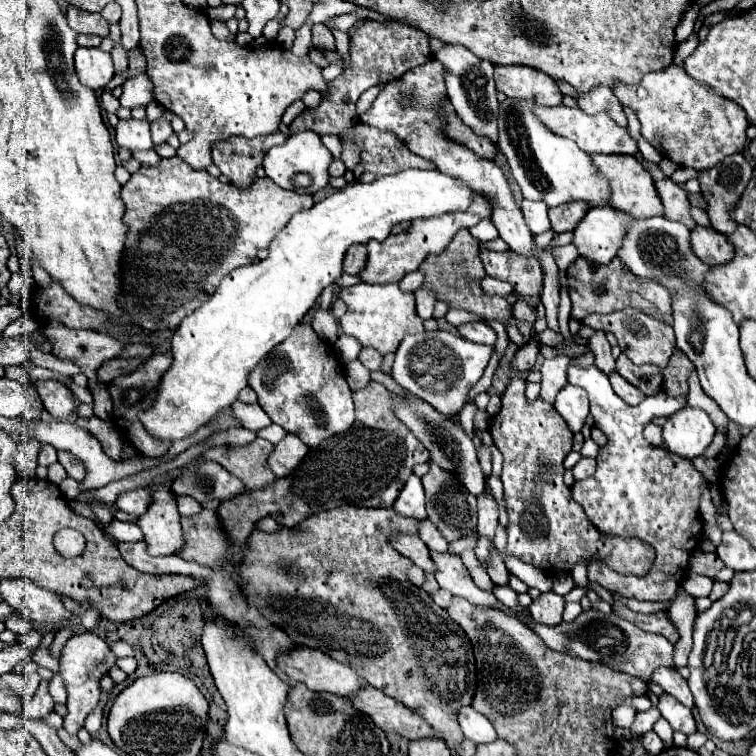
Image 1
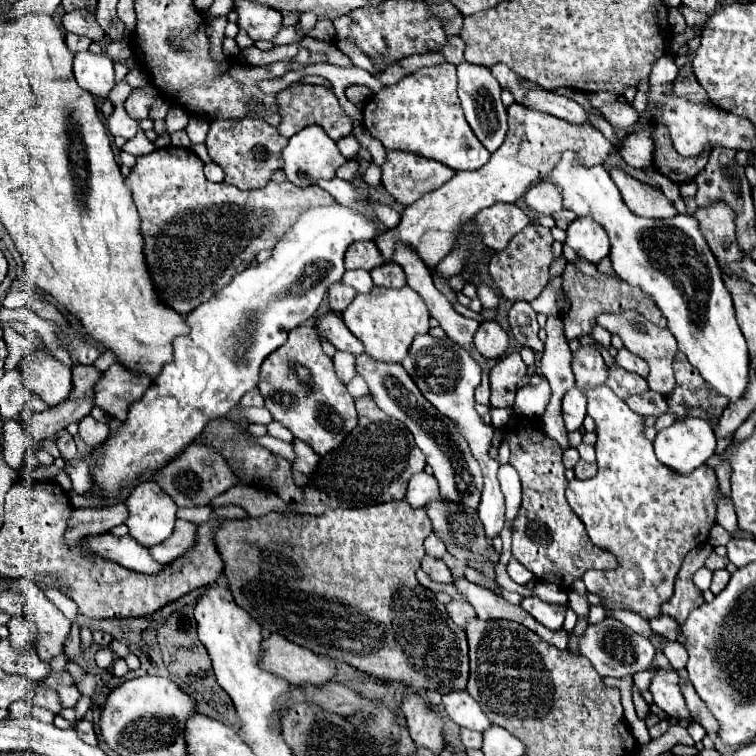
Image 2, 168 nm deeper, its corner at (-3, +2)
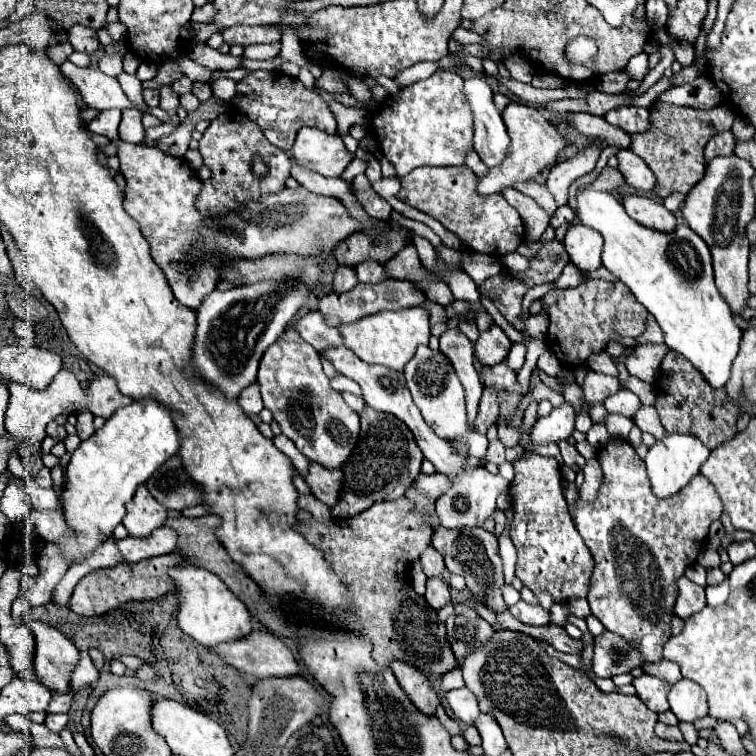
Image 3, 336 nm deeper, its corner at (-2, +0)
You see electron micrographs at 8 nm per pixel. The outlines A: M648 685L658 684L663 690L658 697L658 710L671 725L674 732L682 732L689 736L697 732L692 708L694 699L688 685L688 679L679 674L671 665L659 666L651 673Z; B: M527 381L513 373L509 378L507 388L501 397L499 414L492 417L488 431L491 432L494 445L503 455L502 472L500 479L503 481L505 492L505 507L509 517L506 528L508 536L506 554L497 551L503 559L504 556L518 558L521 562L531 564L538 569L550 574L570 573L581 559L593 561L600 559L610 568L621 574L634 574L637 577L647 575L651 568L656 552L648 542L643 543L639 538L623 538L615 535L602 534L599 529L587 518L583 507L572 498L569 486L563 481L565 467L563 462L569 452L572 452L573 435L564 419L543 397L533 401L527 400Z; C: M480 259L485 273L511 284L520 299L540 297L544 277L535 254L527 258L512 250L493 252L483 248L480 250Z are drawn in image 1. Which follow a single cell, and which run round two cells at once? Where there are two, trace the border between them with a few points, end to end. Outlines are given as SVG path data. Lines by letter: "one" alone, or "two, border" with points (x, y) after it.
A: two, border (663, 692), (672, 695), (691, 709)
B: one
C: one

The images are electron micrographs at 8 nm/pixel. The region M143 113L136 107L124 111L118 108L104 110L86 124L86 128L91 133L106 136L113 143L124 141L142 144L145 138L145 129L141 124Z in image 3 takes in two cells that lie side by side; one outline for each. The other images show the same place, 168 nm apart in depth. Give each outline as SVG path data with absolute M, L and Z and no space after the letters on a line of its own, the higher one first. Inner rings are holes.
M136 107L122 111L122 120L119 126L122 141L133 144L144 142L145 129L141 124L143 113L141 109L136 109Z
M118 108L101 111L98 116L86 124L86 128L91 133L106 136L109 140L116 143L122 141L119 134L119 126L122 120L122 111Z

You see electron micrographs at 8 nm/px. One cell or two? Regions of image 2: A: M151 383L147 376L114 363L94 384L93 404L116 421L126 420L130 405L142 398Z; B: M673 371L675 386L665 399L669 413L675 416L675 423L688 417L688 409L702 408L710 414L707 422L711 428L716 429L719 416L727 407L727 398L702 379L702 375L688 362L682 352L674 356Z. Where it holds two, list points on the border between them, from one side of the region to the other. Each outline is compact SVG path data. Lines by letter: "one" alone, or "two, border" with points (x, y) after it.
A: one
B: one

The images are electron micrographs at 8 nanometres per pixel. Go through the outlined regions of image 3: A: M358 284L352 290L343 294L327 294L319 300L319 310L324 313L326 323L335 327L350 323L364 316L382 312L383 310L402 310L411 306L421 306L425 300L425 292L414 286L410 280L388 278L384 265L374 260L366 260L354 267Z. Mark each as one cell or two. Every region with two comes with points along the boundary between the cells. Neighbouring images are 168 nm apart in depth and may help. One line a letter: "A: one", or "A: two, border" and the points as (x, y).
A: two, border (388, 278), (375, 283), (358, 283)

